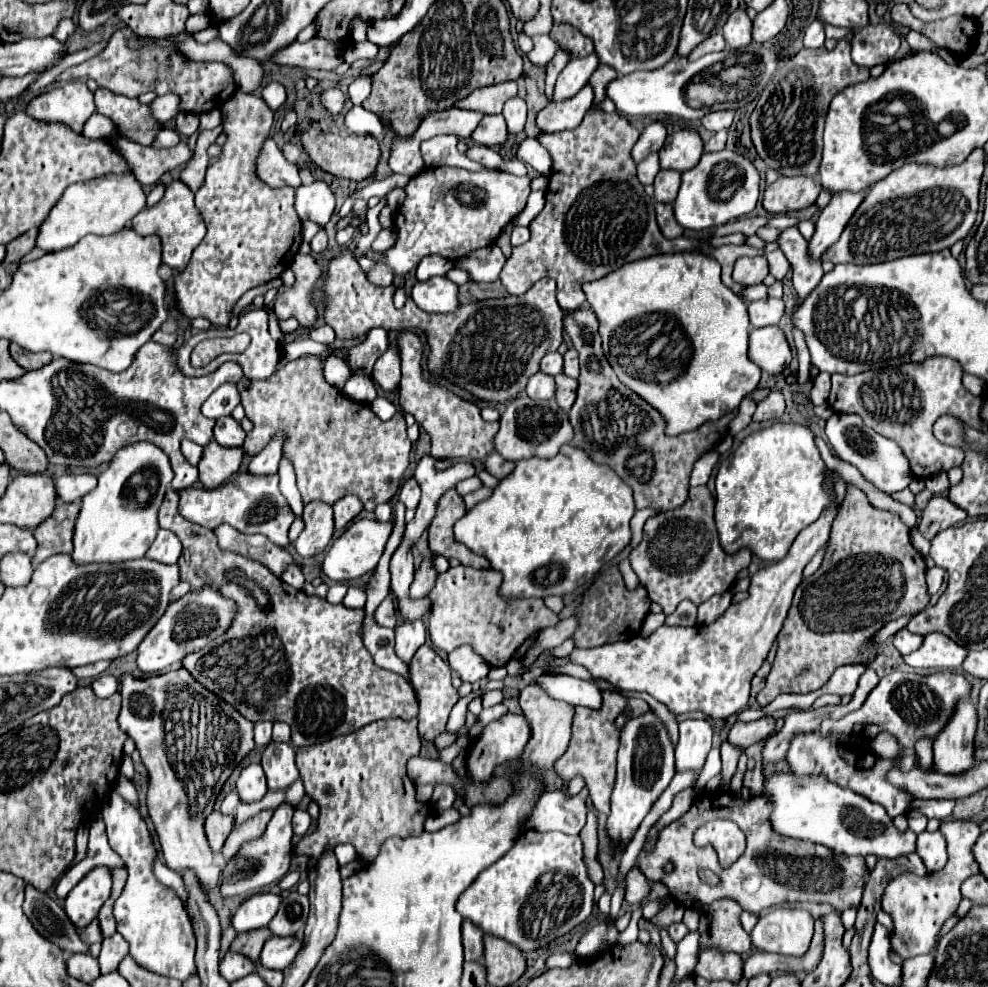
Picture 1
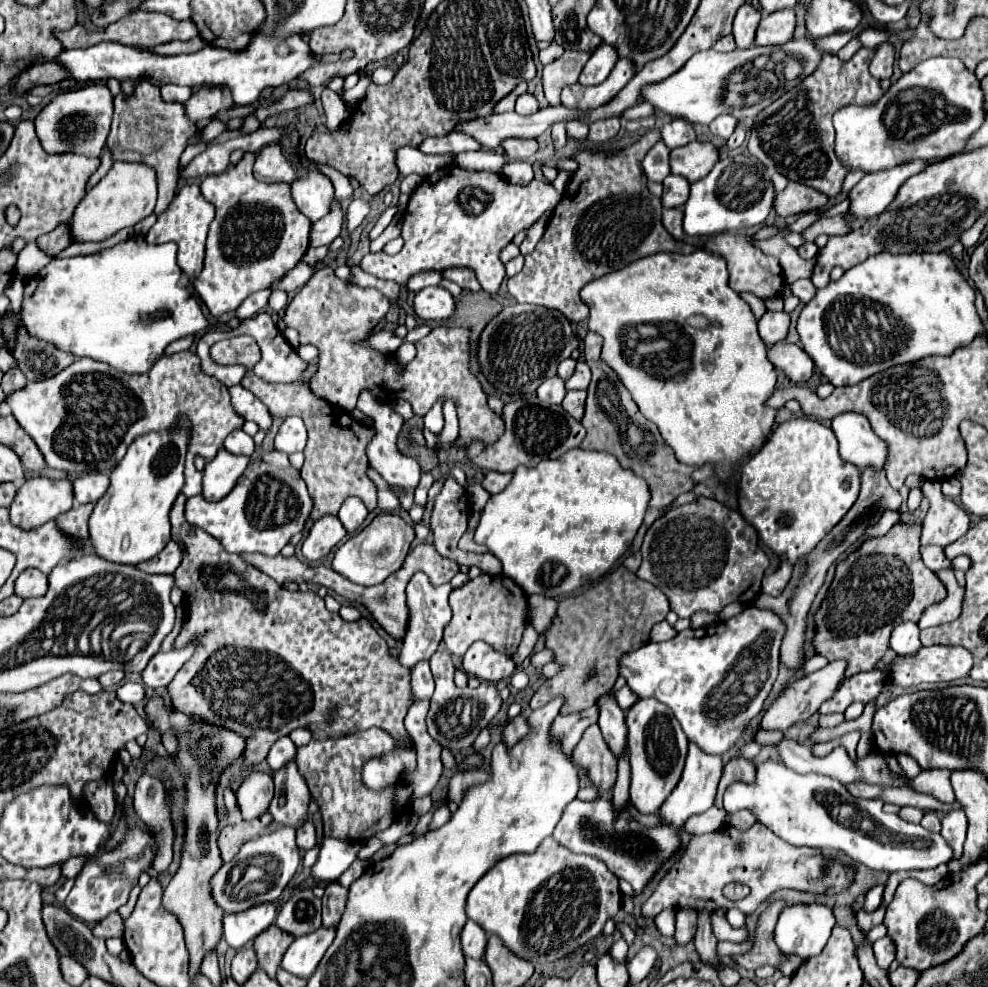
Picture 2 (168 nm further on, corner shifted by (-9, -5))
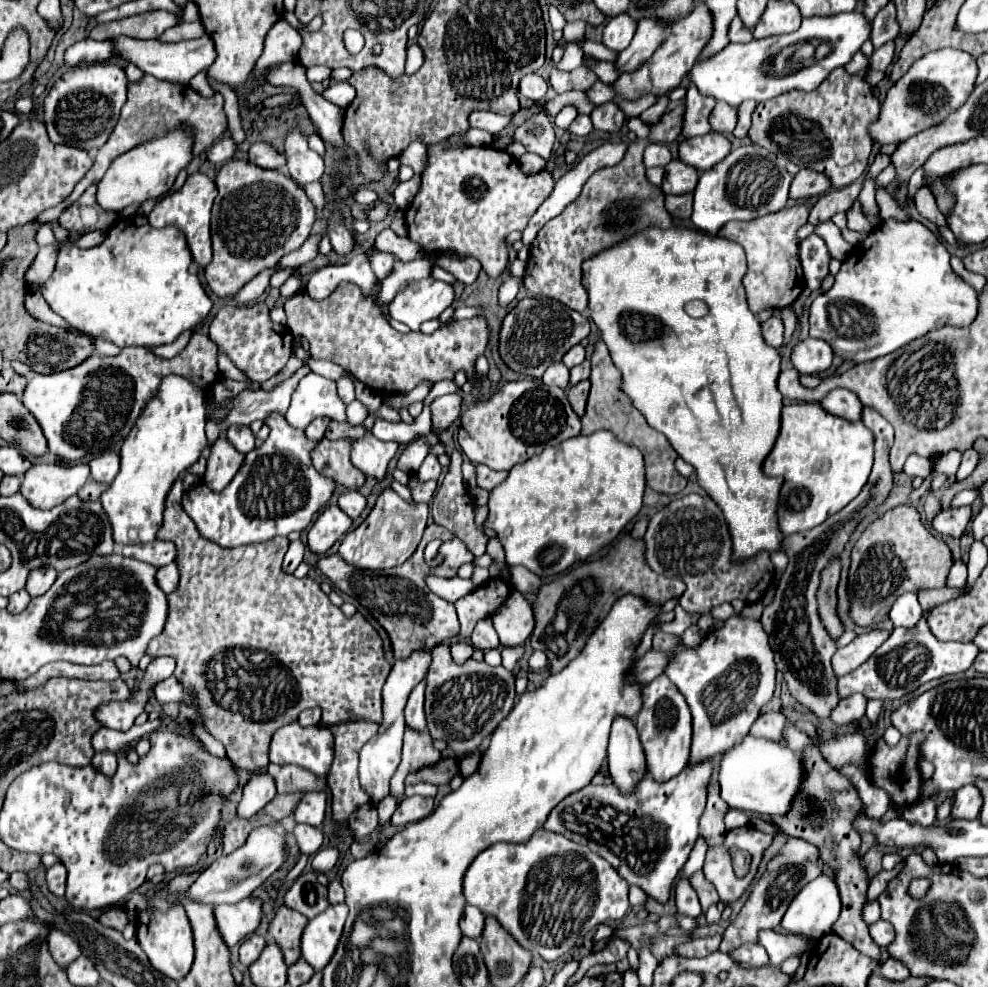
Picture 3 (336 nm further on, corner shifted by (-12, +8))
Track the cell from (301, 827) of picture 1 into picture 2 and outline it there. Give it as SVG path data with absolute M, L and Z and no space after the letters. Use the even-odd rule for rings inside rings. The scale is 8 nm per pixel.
M306 823L306 827L300 827L296 831L296 843L302 851L308 851L316 845L316 833L314 833L314 825Z

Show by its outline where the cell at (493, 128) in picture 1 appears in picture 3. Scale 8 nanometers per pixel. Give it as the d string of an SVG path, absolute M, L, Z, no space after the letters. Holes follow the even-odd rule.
M545 112L533 114L529 120L525 120L513 134L513 142L519 142L527 148L527 152L535 152L541 158L551 158L551 148L555 142L555 132L551 118Z

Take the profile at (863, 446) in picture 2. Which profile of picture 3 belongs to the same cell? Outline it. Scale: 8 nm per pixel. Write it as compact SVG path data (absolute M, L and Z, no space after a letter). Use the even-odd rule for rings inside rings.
M845 388L831 390L831 392L821 400L821 406L823 406L827 412L831 412L831 414L835 414L835 416L839 416L839 418L845 418L845 420L849 420L849 422L861 420L861 414L863 414L863 404L861 404L861 400L859 400L853 392L845 390Z

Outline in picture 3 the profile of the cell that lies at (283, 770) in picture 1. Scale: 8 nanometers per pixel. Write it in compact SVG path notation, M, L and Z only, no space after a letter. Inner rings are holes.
M305 792L301 804L297 804L297 810L293 810L293 818L295 822L321 828L325 818L325 808L327 808L327 798L323 792Z

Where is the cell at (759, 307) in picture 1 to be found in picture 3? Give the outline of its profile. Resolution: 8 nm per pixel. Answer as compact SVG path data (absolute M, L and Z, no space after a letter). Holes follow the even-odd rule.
M771 316L769 320L765 320L763 324L761 324L761 328L763 328L763 338L771 344L771 346L775 346L775 348L779 348L781 344L783 344L783 320L781 318L777 318L777 316Z

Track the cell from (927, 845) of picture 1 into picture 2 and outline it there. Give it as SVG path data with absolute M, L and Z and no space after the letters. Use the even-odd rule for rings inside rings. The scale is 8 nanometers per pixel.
M954 809L942 819L942 837L954 847L954 857L960 855L962 845L966 841L966 829L968 829L968 819L964 809Z

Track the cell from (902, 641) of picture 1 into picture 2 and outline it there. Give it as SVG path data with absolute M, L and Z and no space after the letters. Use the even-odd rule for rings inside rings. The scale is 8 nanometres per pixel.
M906 621L900 623L890 637L890 647L898 653L898 655L912 655L914 651L918 651L920 647L920 629L916 623Z

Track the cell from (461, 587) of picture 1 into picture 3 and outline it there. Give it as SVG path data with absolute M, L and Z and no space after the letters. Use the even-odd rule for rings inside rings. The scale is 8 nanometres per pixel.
M491 578L483 586L475 588L473 592L469 592L463 598L459 598L455 602L457 616L461 622L459 638L469 640L475 624L483 618L489 618L493 612L497 612L497 608L507 602L509 594L511 594L511 588L503 578L495 578L495 580Z

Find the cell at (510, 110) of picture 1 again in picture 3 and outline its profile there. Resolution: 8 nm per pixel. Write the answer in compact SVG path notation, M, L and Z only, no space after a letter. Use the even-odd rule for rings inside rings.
M529 74L529 76L521 78L519 90L521 90L523 96L527 96L531 100L541 100L547 92L547 82L539 74Z

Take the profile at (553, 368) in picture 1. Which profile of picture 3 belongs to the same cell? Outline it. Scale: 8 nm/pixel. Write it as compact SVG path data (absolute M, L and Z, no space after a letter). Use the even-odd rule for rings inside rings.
M581 344L573 346L573 348L563 356L563 364L565 364L567 368L573 368L573 366L581 364L583 360L585 360L585 348L583 348Z

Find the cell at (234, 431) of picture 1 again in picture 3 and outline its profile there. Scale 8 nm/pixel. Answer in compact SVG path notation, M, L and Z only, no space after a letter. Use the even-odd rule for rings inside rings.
M229 426L227 428L227 440L243 454L247 454L255 448L255 436L253 436L249 426Z

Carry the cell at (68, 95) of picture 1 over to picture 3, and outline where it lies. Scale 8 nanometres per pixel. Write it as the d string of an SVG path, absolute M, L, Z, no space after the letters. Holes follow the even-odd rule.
M91 64L91 66L81 66L65 72L49 90L45 98L45 126L49 132L51 142L55 144L65 144L65 146L75 146L83 150L97 150L101 148L109 134L113 132L117 120L119 120L119 110L127 100L127 78L121 66L115 64Z

